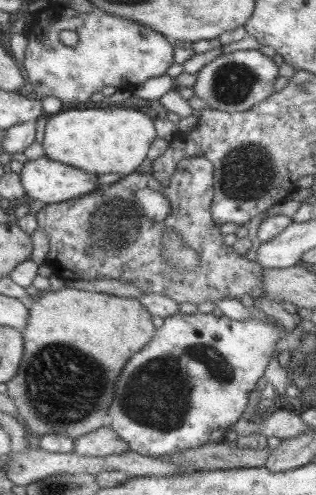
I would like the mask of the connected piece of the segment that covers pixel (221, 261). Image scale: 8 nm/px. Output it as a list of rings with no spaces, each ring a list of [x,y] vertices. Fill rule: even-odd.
[[[187,160],[180,164],[179,175],[171,185],[163,185],[153,175],[134,172],[120,177],[113,184],[100,184],[87,196],[75,197],[74,200],[45,205],[36,214],[39,229],[49,236],[49,252],[45,264],[53,274],[64,281],[86,281],[91,283],[99,279],[115,279],[136,286],[142,294],[156,294],[170,297],[178,304],[189,303],[196,306],[208,302],[220,302],[226,299],[242,299],[248,294],[251,298],[264,295],[262,292],[264,273],[255,261],[248,261],[238,254],[233,247],[224,243],[220,233],[220,224],[213,217],[213,199],[215,198],[215,165],[207,160]],[[149,188],[162,192],[172,203],[173,211],[162,221],[155,222],[145,215],[144,208],[137,200],[137,193]],[[176,228],[184,238],[184,243],[198,251],[200,268],[198,270],[176,270],[164,256],[164,232]]]

